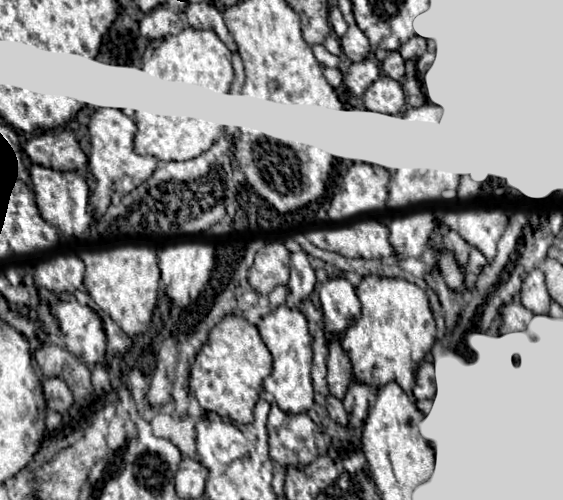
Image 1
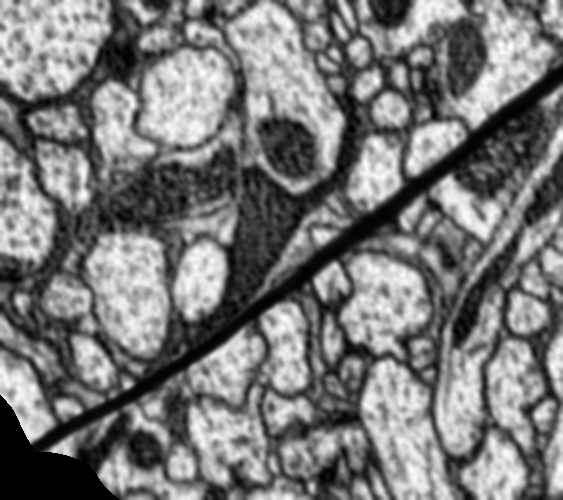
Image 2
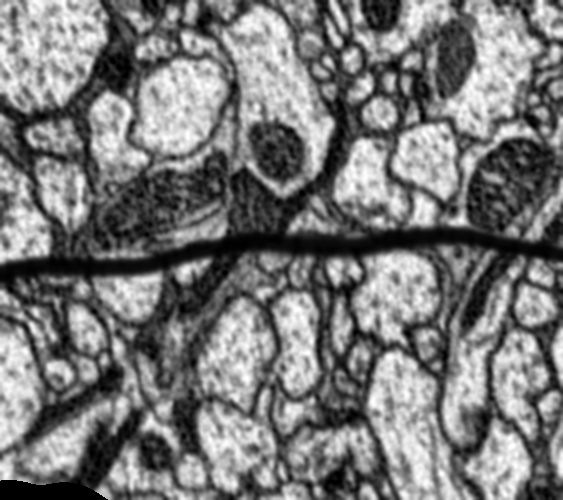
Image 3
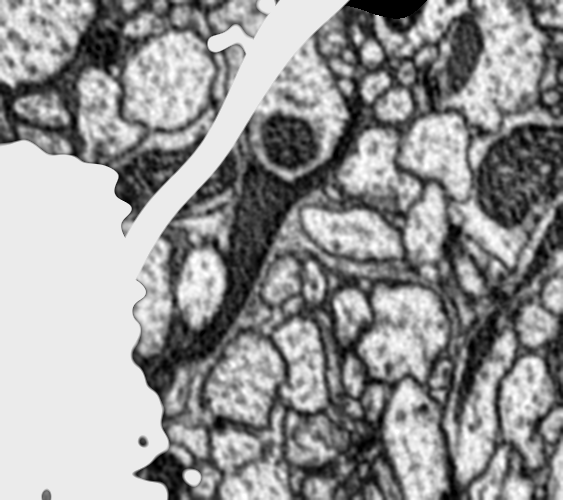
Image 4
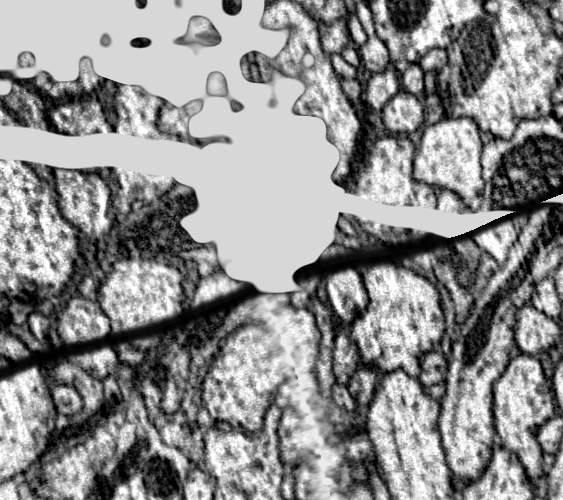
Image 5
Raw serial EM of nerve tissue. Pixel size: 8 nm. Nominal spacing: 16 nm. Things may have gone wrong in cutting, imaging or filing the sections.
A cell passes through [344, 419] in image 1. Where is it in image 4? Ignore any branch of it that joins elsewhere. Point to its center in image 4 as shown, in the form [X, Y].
[353, 408]

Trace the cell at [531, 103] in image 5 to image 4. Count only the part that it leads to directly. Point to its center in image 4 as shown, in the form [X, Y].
[492, 65]

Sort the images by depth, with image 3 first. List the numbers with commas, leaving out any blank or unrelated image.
3, 2, 5, 1, 4

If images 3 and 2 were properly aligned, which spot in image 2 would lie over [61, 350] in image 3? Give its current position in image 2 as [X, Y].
[70, 386]

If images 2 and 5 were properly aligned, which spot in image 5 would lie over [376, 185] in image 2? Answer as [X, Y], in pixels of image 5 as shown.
[386, 188]

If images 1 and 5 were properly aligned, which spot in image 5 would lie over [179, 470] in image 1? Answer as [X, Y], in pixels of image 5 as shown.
[188, 479]

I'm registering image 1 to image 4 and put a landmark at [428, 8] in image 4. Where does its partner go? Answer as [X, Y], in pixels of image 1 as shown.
[415, 0]

